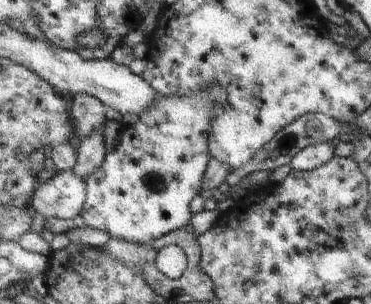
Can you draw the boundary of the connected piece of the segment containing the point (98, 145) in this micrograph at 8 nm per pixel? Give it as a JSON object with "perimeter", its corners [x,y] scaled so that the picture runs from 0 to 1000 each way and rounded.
{"perimeter":[[[278,424],[272,434],[251,434],[251,444],[221,454],[205,467],[208,539],[199,563],[218,586],[235,586],[256,559],[278,546],[288,493],[278,461]]]}

